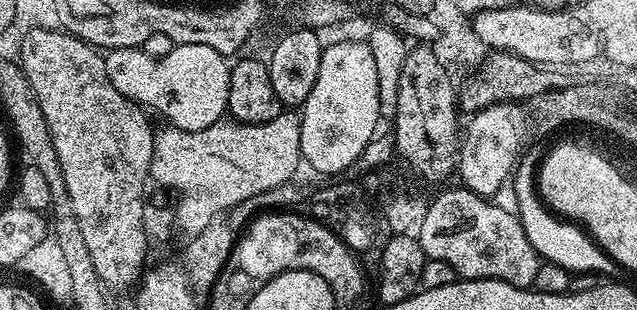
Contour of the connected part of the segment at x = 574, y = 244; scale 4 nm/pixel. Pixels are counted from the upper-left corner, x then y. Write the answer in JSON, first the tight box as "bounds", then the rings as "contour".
{"bounds":[511,149,617,275],"contour":[[[534,149],[522,155],[511,179],[517,203],[515,211],[527,233],[527,239],[531,241],[531,245],[535,247],[542,260],[554,262],[570,273],[610,275],[609,273],[617,269],[616,261],[590,237],[588,232],[579,225],[553,214],[542,201],[537,188],[537,171],[542,157],[543,151]]]}

